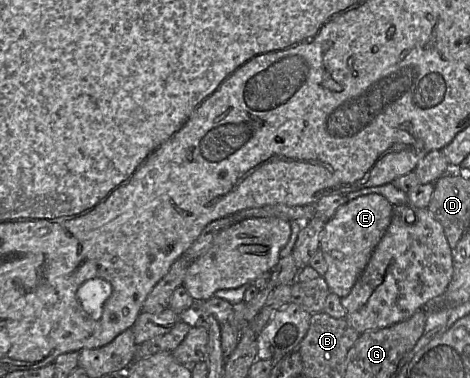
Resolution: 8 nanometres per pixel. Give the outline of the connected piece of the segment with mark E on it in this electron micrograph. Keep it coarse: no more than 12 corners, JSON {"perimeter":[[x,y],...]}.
{"perimeter":[[381,194],[337,208],[321,232],[331,293],[347,296],[392,218]]}

